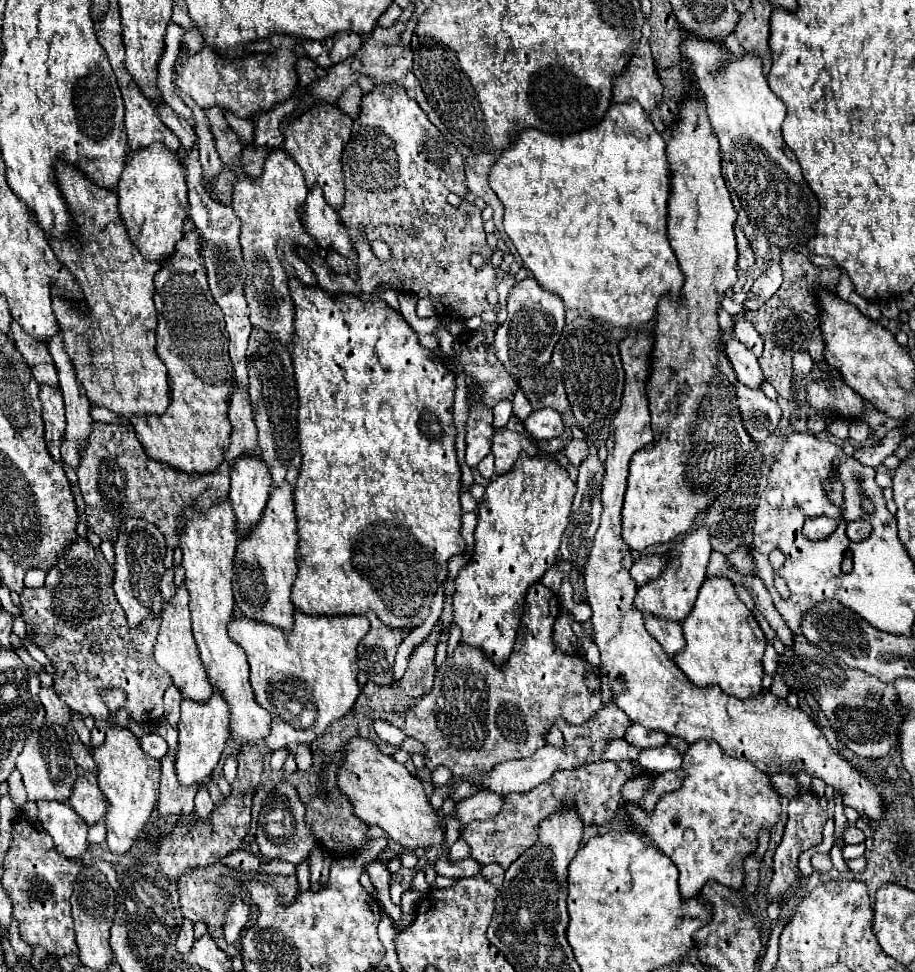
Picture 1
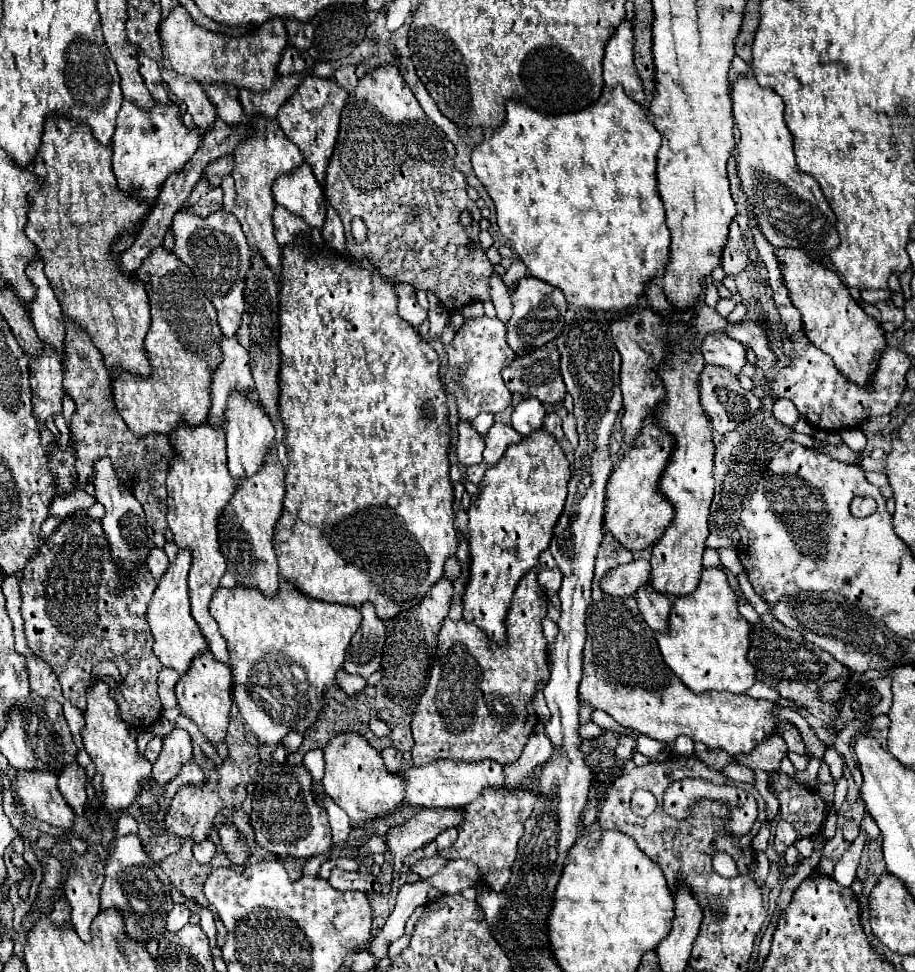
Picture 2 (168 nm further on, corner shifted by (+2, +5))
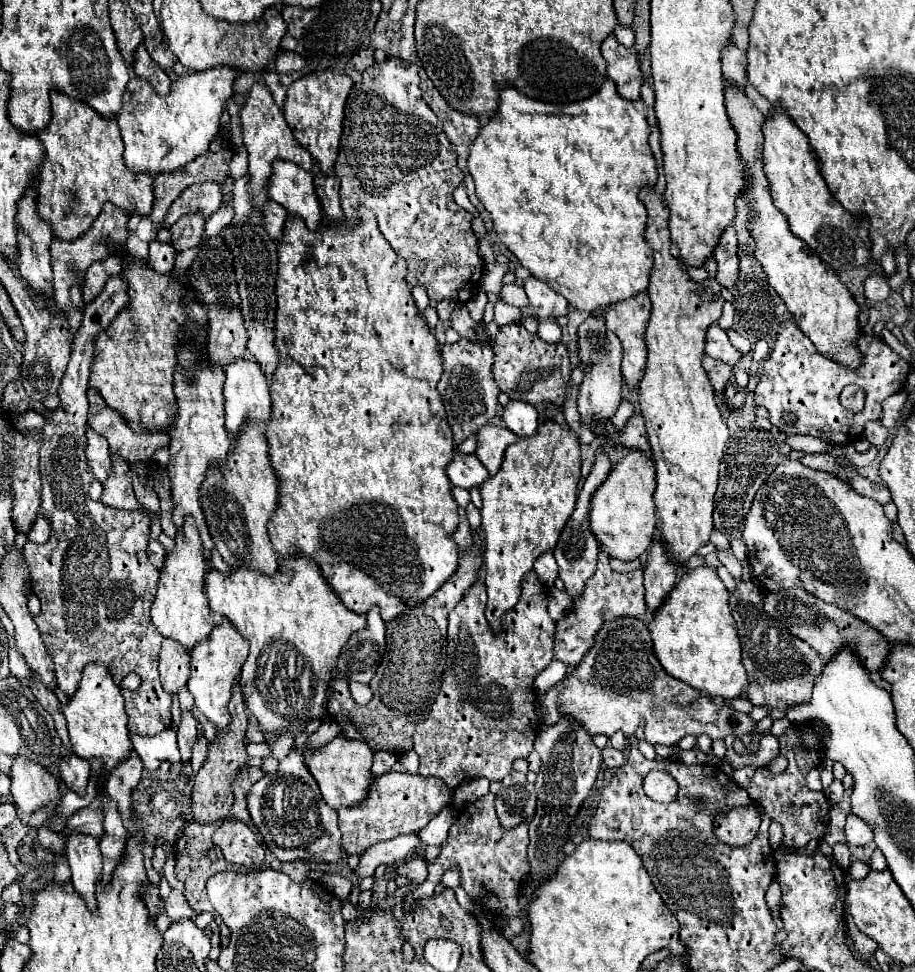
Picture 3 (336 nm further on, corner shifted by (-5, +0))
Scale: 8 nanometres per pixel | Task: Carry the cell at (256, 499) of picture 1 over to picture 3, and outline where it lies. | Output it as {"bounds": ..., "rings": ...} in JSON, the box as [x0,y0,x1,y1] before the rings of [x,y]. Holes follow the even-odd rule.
{"bounds":[224,358,270,438],"rings":[[[238,358],[230,362],[224,368],[226,382],[224,382],[224,410],[226,410],[226,430],[232,438],[240,432],[240,426],[246,420],[256,420],[256,422],[266,422],[270,418],[270,390],[268,390],[268,380],[266,374],[262,374],[262,368],[258,362],[252,358]]]}

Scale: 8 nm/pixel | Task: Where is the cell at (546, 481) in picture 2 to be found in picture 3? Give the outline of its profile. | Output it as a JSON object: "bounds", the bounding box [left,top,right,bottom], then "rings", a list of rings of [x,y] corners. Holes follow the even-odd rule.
{"bounds":[482,420,580,632],"rings":[[[548,420],[538,426],[536,434],[530,438],[520,438],[520,442],[510,444],[506,448],[502,466],[498,474],[488,478],[482,488],[482,536],[486,538],[486,550],[484,550],[484,580],[488,590],[488,606],[486,606],[486,618],[494,632],[500,632],[500,620],[502,614],[516,606],[520,598],[520,580],[526,572],[532,570],[534,560],[542,556],[544,552],[552,550],[560,538],[562,528],[566,526],[570,514],[576,506],[578,496],[578,478],[580,478],[580,442],[578,436],[570,428],[562,428],[560,424]]]}

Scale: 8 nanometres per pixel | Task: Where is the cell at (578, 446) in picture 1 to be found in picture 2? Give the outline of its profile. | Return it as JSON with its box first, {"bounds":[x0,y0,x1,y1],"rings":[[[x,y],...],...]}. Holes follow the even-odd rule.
{"bounds":[563,415,577,449],"rings":[[[567,415],[567,417],[563,419],[563,433],[565,433],[565,437],[569,439],[571,447],[575,449],[575,447],[577,447],[577,431],[575,431],[575,419],[573,419],[573,415]]]}

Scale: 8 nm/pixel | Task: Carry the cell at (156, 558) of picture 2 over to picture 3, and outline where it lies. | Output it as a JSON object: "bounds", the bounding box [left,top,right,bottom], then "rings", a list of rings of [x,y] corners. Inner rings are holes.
{"bounds":[148,538,166,568],"rings":[[[150,538],[150,542],[148,542],[148,558],[152,560],[152,564],[154,564],[156,568],[162,568],[164,558],[166,558],[164,546],[162,546],[158,540],[154,540],[154,538]]]}

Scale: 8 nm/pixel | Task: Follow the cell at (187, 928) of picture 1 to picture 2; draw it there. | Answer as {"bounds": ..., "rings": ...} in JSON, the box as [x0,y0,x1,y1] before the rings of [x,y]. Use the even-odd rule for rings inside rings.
{"bounds":[167,905,191,933],"rings":[[[175,905],[167,915],[167,929],[177,933],[179,929],[183,929],[189,923],[189,917],[191,917],[191,911],[187,905]]]}

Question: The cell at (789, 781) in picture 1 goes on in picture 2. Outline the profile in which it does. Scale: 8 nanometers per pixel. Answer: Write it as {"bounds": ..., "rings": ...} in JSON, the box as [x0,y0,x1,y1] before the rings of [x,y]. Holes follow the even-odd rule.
{"bounds":[737,735,787,775],"rings":[[[773,735],[767,741],[763,741],[761,745],[757,745],[751,753],[747,755],[737,755],[737,759],[751,767],[751,769],[761,769],[767,775],[777,773],[781,759],[787,755],[787,743],[783,741],[781,735]]]}

